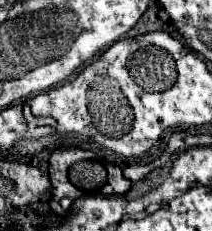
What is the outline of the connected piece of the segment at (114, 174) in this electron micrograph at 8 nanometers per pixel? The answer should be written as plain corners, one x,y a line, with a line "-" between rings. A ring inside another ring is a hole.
109,163
107,165
107,183
99,189
103,195
125,195
131,189
131,181
123,177
123,171

